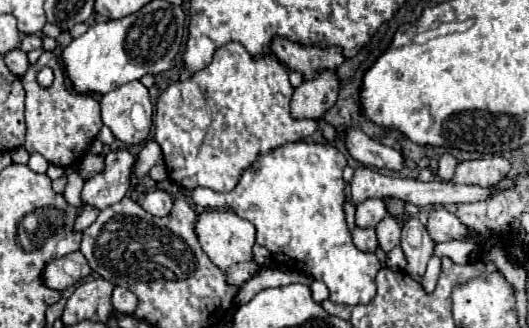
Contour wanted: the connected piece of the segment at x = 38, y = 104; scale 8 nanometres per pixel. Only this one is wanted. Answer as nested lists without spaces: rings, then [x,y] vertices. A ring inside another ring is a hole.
[[[44,52],[36,64],[30,64],[26,74],[22,76],[22,84],[26,90],[26,144],[28,152],[42,154],[50,164],[68,168],[84,158],[88,146],[98,136],[102,128],[100,120],[100,106],[98,100],[90,94],[78,94],[70,88],[68,78],[60,60],[54,52]],[[42,66],[50,66],[54,70],[54,82],[50,88],[42,88],[36,80],[38,70]]]

